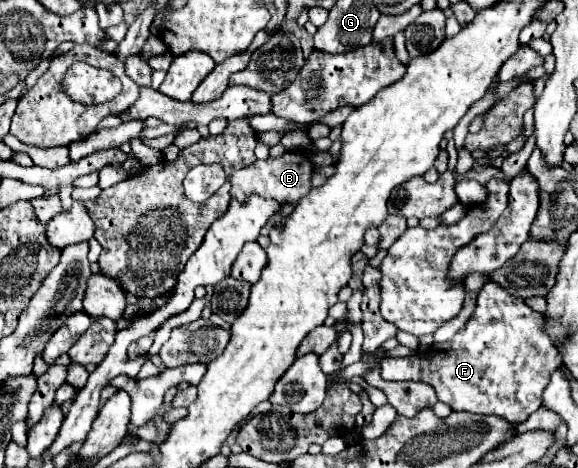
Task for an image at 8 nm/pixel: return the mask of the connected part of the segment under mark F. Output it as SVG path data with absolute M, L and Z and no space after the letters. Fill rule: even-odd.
M486 283L482 291L478 293L476 309L466 323L462 331L458 331L450 341L436 343L434 349L438 353L432 353L430 359L420 357L402 357L384 359L382 375L384 379L410 379L410 381L424 381L430 383L436 389L436 395L442 403L448 403L454 411L470 411L470 413L482 413L482 415L500 415L508 419L510 423L522 423L526 421L540 405L542 405L542 391L550 383L550 375L558 365L562 365L562 357L556 349L556 345L550 341L548 333L544 331L544 315L532 311L526 307L522 299L516 299L508 295L502 287L496 287L496 283Z

